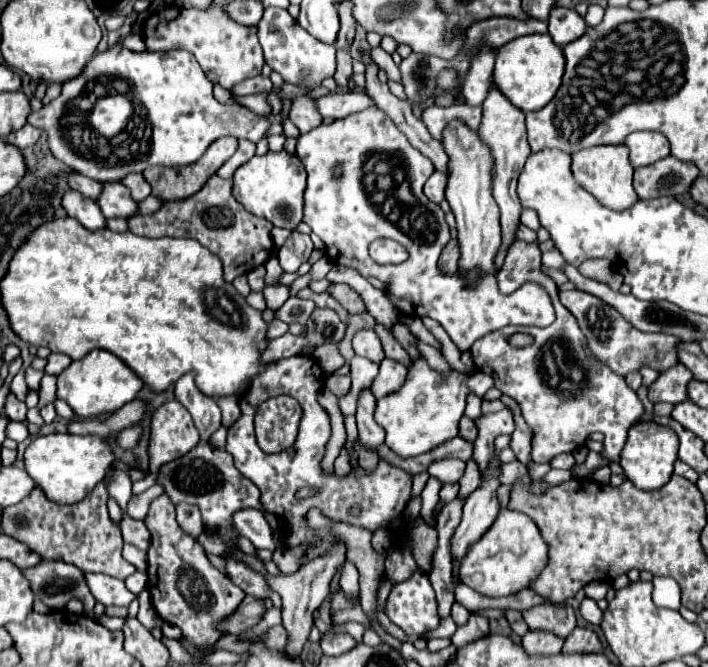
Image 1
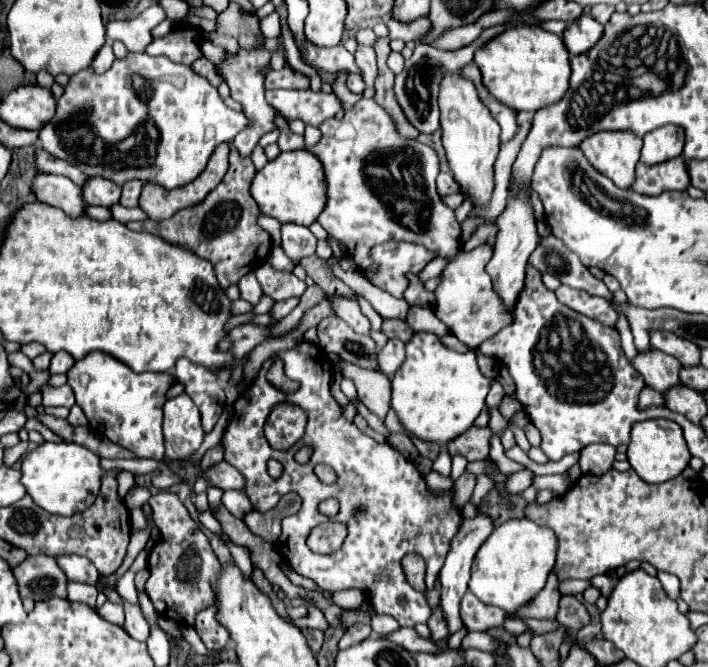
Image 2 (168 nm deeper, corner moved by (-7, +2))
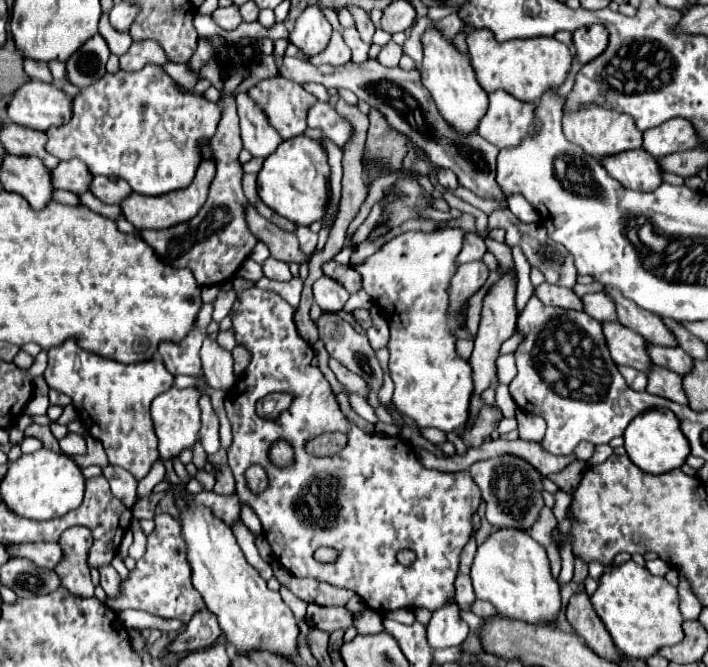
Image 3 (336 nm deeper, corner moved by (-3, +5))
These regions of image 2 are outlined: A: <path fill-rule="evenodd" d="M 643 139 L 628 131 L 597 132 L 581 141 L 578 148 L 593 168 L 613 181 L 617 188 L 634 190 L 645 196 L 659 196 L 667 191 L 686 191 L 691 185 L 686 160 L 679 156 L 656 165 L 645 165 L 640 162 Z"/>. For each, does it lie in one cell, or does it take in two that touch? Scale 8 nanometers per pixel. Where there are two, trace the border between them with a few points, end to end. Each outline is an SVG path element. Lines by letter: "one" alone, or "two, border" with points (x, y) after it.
A: two, border (639, 160), (635, 166), (635, 179), (630, 189)

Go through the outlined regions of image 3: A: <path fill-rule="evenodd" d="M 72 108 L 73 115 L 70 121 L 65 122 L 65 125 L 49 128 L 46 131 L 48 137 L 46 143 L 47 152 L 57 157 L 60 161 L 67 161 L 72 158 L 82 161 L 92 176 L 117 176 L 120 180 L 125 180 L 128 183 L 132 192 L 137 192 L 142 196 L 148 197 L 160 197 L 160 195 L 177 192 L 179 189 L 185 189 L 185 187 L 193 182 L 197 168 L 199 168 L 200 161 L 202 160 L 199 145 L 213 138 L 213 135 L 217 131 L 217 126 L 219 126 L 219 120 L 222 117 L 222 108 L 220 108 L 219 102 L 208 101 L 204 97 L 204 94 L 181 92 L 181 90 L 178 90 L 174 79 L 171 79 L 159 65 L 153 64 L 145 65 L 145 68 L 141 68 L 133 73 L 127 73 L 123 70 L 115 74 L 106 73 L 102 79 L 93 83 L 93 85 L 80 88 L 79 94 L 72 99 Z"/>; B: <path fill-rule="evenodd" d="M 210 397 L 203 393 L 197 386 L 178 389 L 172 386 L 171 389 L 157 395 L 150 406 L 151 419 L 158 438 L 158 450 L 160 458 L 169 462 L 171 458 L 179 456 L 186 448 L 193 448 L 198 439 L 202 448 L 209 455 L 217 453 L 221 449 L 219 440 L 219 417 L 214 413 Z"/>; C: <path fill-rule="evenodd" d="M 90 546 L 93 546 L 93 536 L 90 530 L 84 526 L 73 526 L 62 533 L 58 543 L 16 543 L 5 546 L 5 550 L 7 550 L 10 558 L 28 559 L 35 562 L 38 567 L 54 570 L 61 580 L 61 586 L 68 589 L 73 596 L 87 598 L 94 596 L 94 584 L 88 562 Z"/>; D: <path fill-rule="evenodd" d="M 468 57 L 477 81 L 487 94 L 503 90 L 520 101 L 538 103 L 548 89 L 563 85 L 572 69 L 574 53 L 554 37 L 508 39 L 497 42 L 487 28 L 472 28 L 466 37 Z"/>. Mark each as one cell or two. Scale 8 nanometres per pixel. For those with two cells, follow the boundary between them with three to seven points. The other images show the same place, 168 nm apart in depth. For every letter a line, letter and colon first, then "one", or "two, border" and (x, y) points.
A: one
B: two, border (203, 393), (198, 399), (199, 438)
C: two, border (58, 543), (62, 555), (54, 570)
D: one

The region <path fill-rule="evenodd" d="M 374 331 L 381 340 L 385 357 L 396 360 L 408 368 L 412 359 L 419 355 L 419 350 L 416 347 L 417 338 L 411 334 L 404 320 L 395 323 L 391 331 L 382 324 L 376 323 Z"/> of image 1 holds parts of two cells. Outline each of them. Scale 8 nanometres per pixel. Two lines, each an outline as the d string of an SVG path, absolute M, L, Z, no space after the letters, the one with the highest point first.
M404 320L395 323L394 326L392 326L391 332L402 348L408 352L410 358L415 359L419 355L419 350L416 347L417 338L411 334Z
M376 323L374 331L381 340L382 348L385 353L384 356L391 360L396 360L396 362L400 362L408 368L410 362L412 362L412 358L410 358L408 352L402 348L398 340L395 339L393 333L379 323Z

